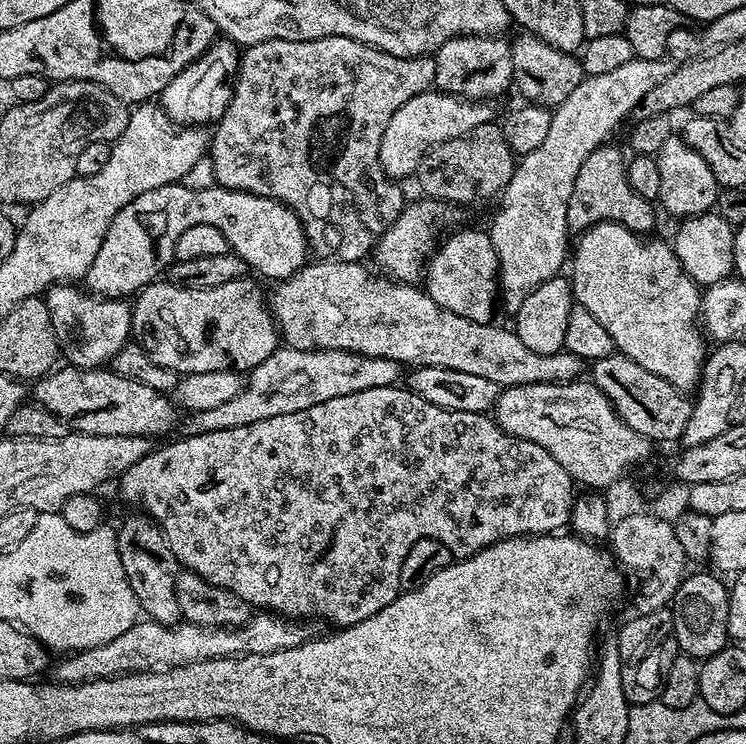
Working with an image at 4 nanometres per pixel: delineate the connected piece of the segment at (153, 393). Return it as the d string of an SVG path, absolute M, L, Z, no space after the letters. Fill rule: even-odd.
M60 366L35 381L35 403L41 404L73 432L99 436L147 436L157 438L176 424L178 409L165 393L142 382L122 378L102 368Z

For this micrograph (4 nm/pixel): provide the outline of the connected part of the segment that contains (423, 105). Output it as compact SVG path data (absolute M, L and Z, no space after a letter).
M429 90L410 98L410 102L398 106L394 118L390 118L386 126L386 134L382 134L382 146L378 150L382 170L393 182L404 182L407 176L408 179L415 177L416 167L429 148L470 134L483 124L493 123L492 107L491 103L482 100L465 100L439 90Z

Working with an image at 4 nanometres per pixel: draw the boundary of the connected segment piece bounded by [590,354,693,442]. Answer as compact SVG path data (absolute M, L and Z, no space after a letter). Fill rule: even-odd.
M613 354L602 358L601 360L593 360L590 364L590 372L592 368L591 383L598 386L598 390L602 390L602 394L609 402L612 408L622 418L622 422L626 422L626 426L630 426L630 430L638 430L638 434L642 434L647 440L659 442L659 440L679 441L681 434L686 430L686 422L690 422L690 414L692 413L693 401L688 400L681 389L675 388L670 382L666 382L666 378L658 378L658 374L650 374L650 370L646 370L646 366L638 366L638 362L634 362L628 356Z

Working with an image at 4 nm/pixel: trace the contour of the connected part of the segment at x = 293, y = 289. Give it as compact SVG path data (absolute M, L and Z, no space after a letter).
M317 259L315 261L316 264L312 263L305 263L304 267L298 269L290 278L279 281L273 287L276 289L272 293L269 291L266 296L268 310L271 312L273 320L276 321L276 326L283 343L294 350L302 350L303 352L310 352L318 348L342 350L343 352L357 352L363 356L381 356L387 360L398 362L401 366L419 366L422 368L426 366L438 366L439 368L449 368L450 370L462 370L462 374L478 374L482 378L490 378L490 382L500 385L501 389L522 386L523 384L570 384L583 373L580 372L583 368L585 371L585 361L578 359L574 354L566 351L559 352L558 354L534 354L534 350L527 349L522 343L522 338L518 338L511 327L495 328L495 323L492 322L479 324L470 318L462 318L450 310L440 308L438 302L430 299L427 291L421 290L419 287L416 289L416 286L408 282L397 282L391 278L385 278L383 275L373 271L371 267L369 267L370 269L363 268L365 266L363 263L347 264L341 260L322 259Z

